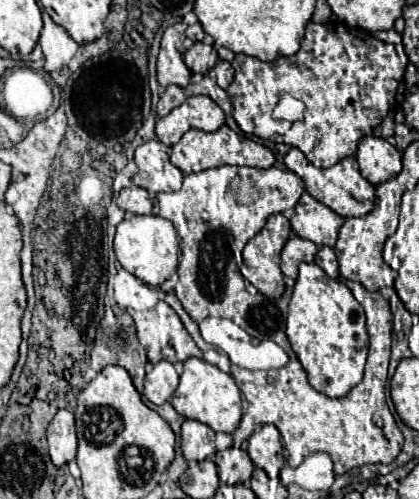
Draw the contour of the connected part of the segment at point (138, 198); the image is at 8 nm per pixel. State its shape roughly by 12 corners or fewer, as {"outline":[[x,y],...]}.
{"outline":[[130,184],[118,194],[124,212],[150,214],[152,200],[144,188]]}

